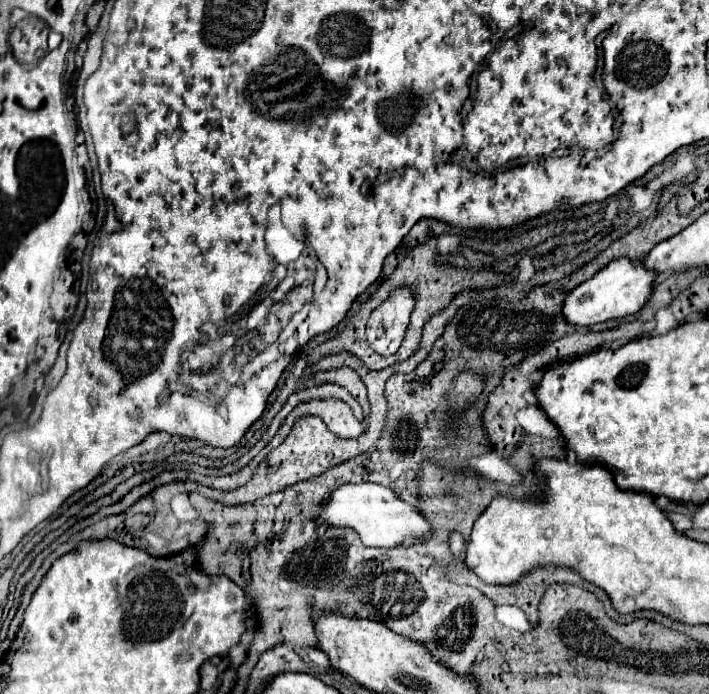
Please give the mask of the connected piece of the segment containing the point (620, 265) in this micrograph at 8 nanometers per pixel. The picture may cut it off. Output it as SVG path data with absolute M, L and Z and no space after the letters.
M629 258L613 260L609 266L599 270L593 278L585 280L577 288L573 288L573 292L569 292L569 296L563 300L561 316L565 318L565 322L573 326L591 326L597 322L605 322L609 318L635 314L649 300L653 290L653 280L655 274L649 270L645 272L641 262L631 262Z

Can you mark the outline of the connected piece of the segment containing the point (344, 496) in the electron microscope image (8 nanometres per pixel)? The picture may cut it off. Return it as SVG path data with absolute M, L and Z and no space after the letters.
M343 484L335 488L327 502L317 506L317 514L313 516L315 524L325 526L347 526L353 528L363 544L393 548L401 544L415 544L421 538L431 536L429 522L421 516L419 508L403 502L391 488L379 484Z

